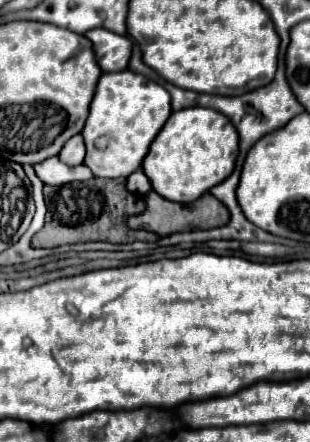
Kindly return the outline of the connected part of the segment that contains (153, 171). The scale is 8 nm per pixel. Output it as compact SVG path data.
M206 107L180 109L170 115L166 127L150 147L142 169L152 181L152 189L176 203L192 203L214 185L222 183L236 167L238 133L226 115Z

